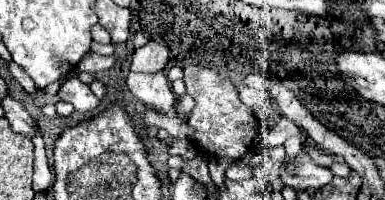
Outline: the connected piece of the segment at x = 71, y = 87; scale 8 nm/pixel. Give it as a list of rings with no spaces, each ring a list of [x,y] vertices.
[[[78,76],[68,78],[66,84],[60,88],[58,96],[60,96],[60,100],[70,102],[78,112],[92,112],[100,104],[100,100],[94,96],[94,92],[86,84],[82,84]]]

